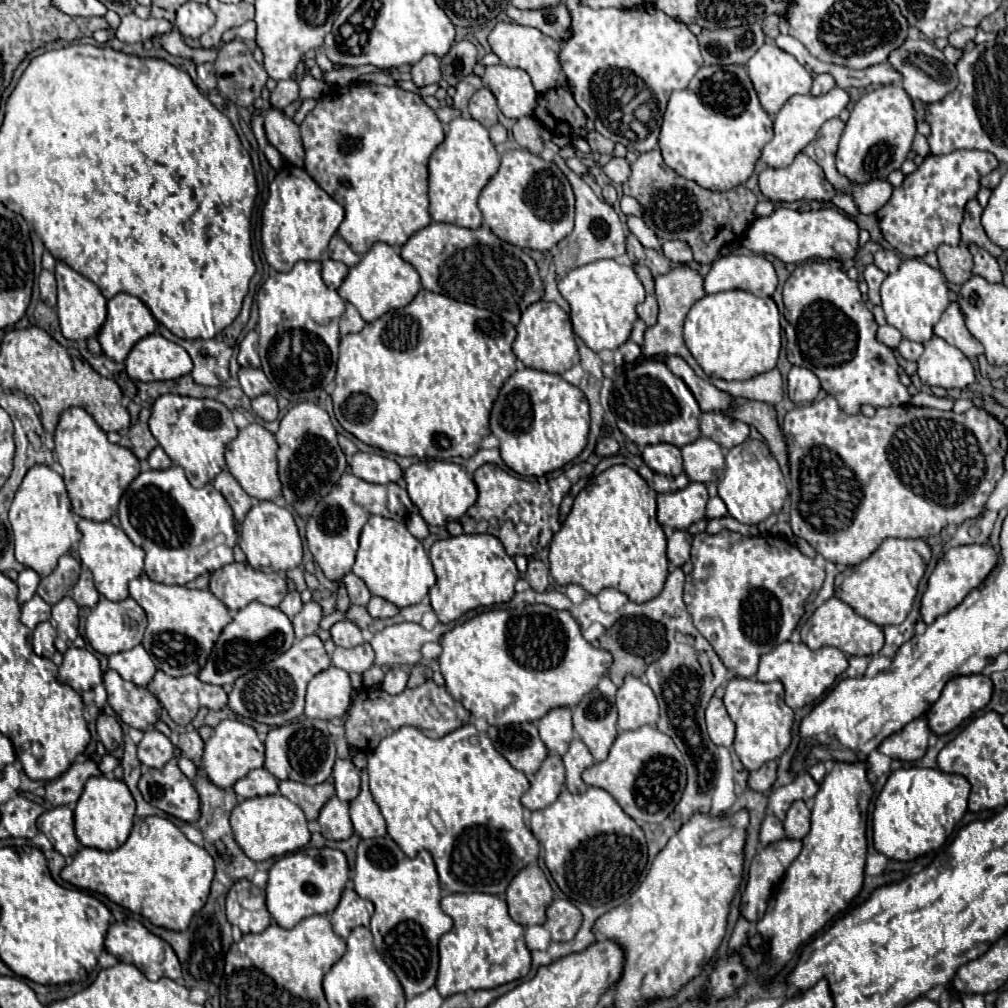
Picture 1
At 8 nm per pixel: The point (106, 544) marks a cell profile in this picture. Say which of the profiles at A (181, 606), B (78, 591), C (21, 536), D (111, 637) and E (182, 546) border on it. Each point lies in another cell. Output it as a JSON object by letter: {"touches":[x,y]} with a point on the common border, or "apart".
{"A":{"touches":[129,581]},"B":{"touches":[93,580]},"C":{"touches":[78,531]},"D":{"touches":[114,600]},"E":{"touches":[135,544]}}

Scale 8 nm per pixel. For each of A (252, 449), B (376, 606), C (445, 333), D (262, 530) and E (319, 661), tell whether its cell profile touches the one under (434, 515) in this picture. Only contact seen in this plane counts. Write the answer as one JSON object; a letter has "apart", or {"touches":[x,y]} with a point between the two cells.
{"A":"apart","B":"apart","C":{"touches":[434,458]},"D":"apart","E":"apart"}

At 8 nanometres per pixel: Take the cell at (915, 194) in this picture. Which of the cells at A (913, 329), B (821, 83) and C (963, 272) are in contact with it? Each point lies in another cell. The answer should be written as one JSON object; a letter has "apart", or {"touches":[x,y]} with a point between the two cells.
{"A":{"touches":[913,257]},"B":"apart","C":{"touches":[948,245]}}

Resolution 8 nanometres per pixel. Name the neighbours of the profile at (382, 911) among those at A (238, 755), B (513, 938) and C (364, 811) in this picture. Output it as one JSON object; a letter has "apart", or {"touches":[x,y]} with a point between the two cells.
{"A":"apart","B":{"touches":[442,936]},"C":{"touches":[374,837]}}

